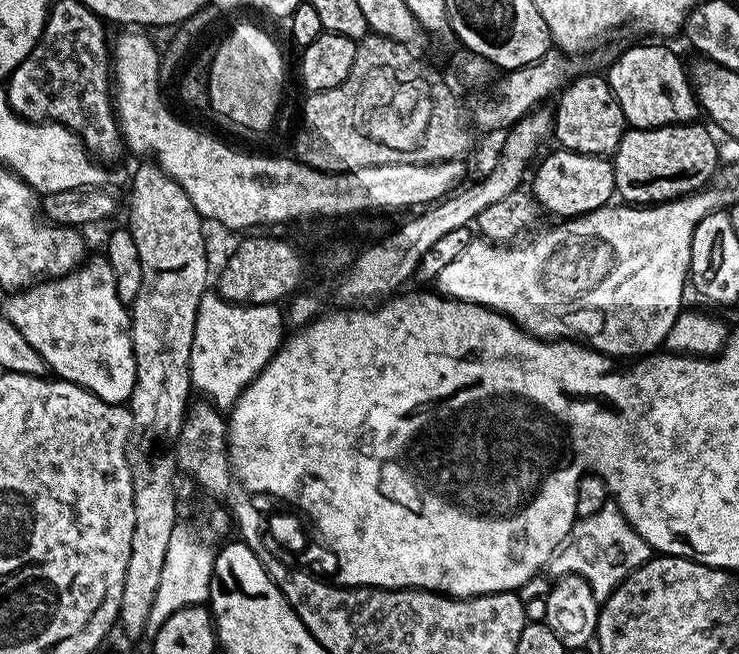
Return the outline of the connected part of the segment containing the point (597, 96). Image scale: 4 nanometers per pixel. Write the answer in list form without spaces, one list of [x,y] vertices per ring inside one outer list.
[[[581,74],[559,89],[554,111],[554,140],[561,148],[568,148],[578,154],[611,157],[618,142],[624,137],[626,121],[622,106],[614,98],[607,79],[603,75]]]

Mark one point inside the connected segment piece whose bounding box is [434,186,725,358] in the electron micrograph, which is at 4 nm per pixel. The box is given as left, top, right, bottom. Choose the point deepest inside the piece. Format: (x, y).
(614, 279)

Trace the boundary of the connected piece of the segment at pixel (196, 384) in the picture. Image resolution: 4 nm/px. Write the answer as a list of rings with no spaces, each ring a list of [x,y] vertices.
[[[215,291],[204,293],[198,322],[194,328],[194,346],[190,350],[190,378],[192,387],[201,392],[207,403],[221,410],[231,409],[244,387],[272,361],[272,355],[280,349],[286,339],[286,312],[280,304],[236,304],[226,300]]]

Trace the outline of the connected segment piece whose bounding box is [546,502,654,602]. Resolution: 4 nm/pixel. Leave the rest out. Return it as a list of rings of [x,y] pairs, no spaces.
[[[607,502],[597,513],[582,516],[572,525],[570,534],[546,565],[552,578],[580,576],[590,586],[597,602],[610,598],[610,594],[634,570],[652,559],[654,549],[630,526],[624,511],[615,502]]]

